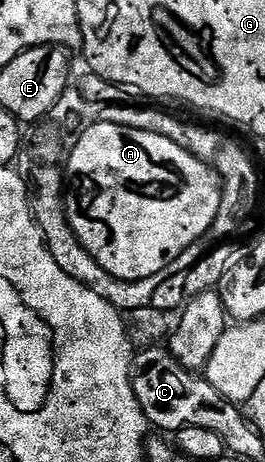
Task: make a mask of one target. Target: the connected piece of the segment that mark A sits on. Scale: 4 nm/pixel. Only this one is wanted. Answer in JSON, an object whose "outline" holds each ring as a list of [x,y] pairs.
{"outline":[[[98,122],[85,131],[69,155],[65,213],[69,228],[87,254],[107,274],[128,282],[159,274],[189,246],[208,237],[219,214],[221,190],[221,179],[208,163],[163,134]]]}

